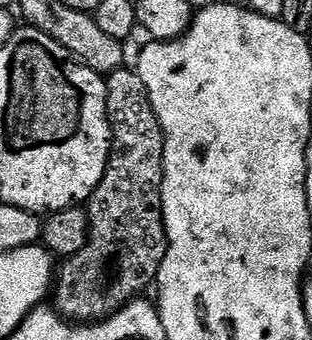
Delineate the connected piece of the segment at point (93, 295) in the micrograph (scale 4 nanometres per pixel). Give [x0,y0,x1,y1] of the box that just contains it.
[51,68,169,324]

